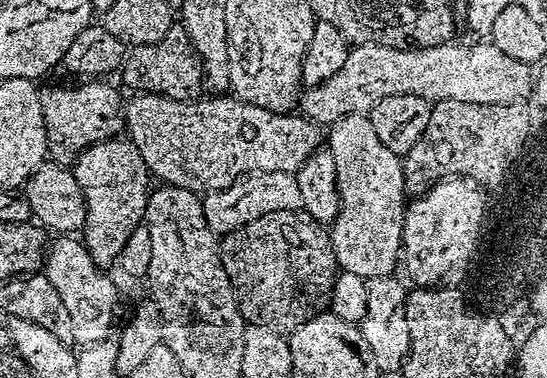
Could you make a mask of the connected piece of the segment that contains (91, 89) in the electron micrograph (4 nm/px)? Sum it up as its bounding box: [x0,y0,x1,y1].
[40,78,126,166]

